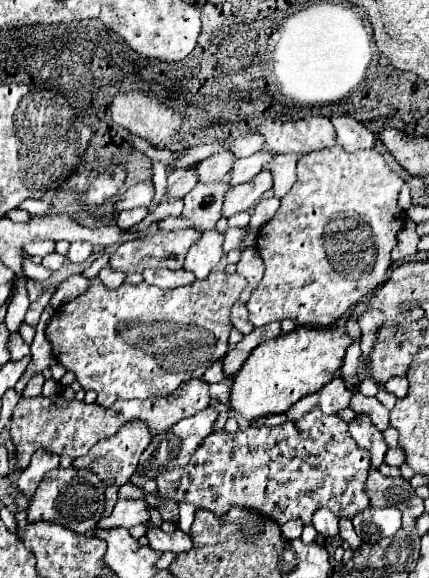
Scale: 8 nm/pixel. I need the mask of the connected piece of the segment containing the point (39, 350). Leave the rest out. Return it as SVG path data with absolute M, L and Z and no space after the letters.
M48 305L44 311L42 311L42 317L40 317L40 323L36 327L36 337L32 341L32 361L28 365L28 369L24 371L24 375L20 377L20 381L16 383L16 389L22 391L22 387L28 383L30 377L34 377L40 367L50 367L50 361L54 361L52 357L52 349L50 349L50 343L46 343L46 337L44 337L44 329L46 329L46 321L50 319L50 315L54 315L54 309Z

